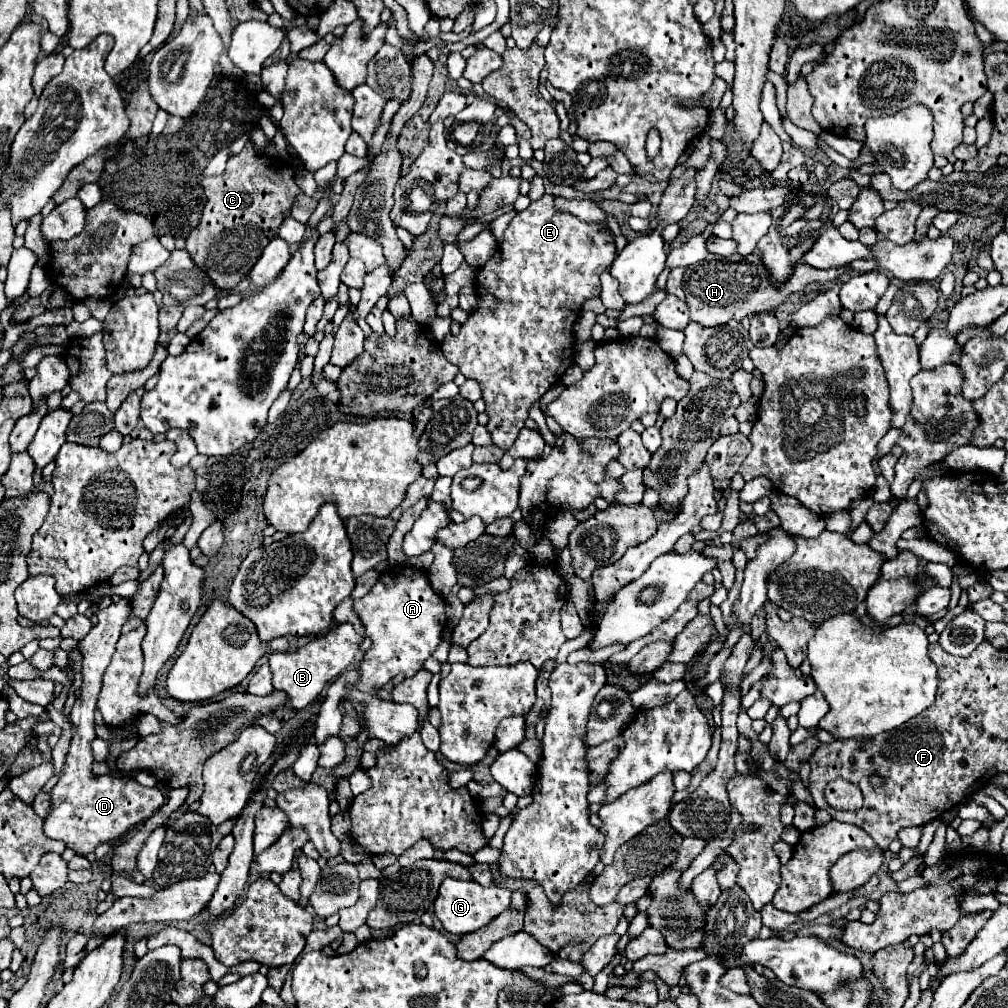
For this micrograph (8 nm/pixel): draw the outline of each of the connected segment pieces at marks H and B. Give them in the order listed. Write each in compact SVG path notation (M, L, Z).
M754 253L750 255L706 255L706 259L690 265L682 277L682 289L686 293L686 305L690 309L690 319L702 323L704 327L716 327L724 325L730 319L742 321L746 315L754 315L760 311L774 311L780 307L788 295L802 291L810 283L830 283L840 279L848 271L846 267L834 267L834 269L814 269L802 261L794 263L794 271L786 283L772 283L768 269L764 267L762 259Z
M350 623L336 625L326 637L312 639L308 645L300 647L296 653L270 653L270 671L272 685L276 691L284 691L288 695L286 709L300 711L320 697L324 687L344 673L344 669L356 659L362 637L354 631Z

